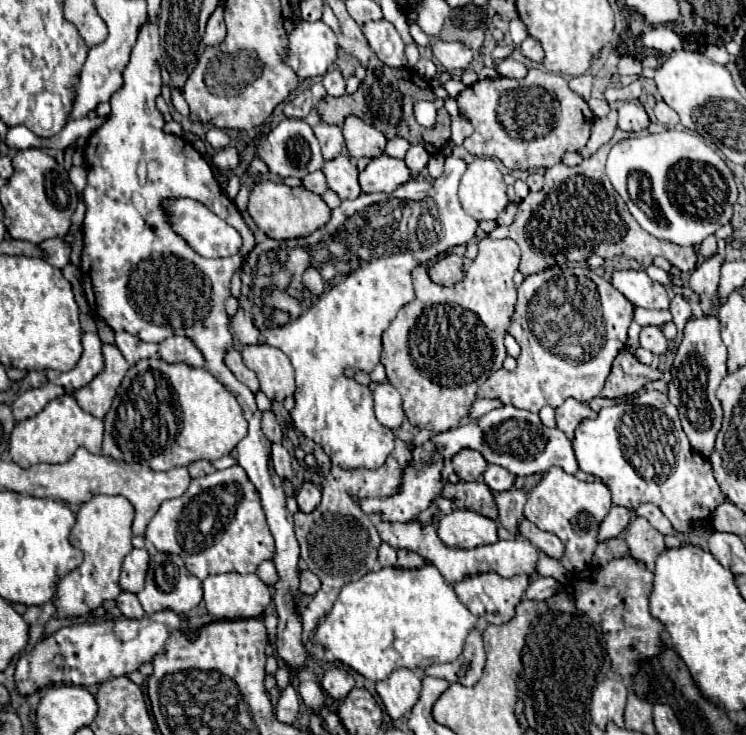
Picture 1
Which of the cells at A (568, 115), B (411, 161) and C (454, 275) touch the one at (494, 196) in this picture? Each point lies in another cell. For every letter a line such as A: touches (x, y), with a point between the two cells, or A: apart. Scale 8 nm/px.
A: touches (485, 157)
B: apart
C: apart

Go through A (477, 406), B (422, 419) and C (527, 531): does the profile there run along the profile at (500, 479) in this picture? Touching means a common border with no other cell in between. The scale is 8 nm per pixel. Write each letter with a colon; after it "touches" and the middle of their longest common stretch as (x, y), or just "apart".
A: apart
B: apart
C: apart

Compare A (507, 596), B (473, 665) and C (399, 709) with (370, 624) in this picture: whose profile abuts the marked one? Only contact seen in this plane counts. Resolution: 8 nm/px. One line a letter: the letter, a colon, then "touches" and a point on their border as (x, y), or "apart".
A: touches (464, 604)
B: touches (457, 657)
C: touches (395, 669)

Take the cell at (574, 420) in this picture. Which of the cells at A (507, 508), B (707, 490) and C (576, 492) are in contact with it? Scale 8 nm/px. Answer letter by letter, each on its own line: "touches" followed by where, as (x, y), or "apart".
A: apart
B: touches (579, 424)
C: apart

